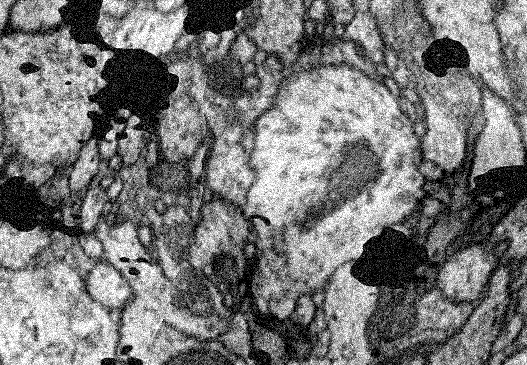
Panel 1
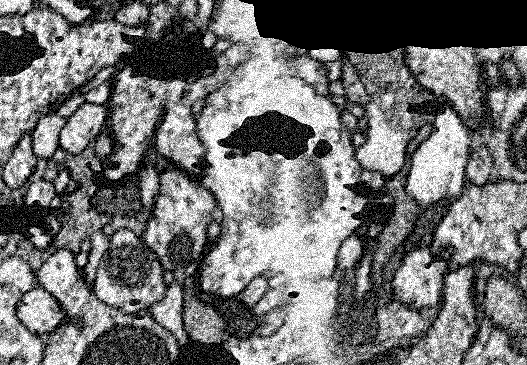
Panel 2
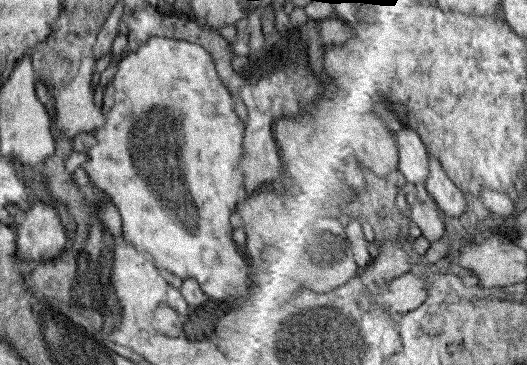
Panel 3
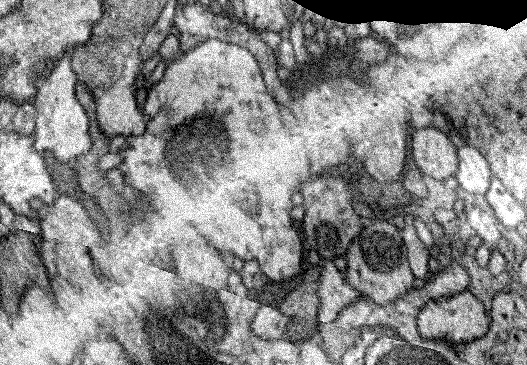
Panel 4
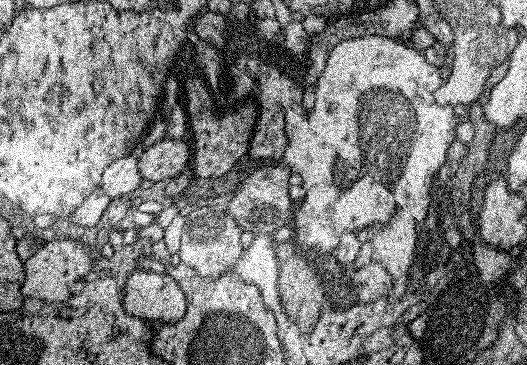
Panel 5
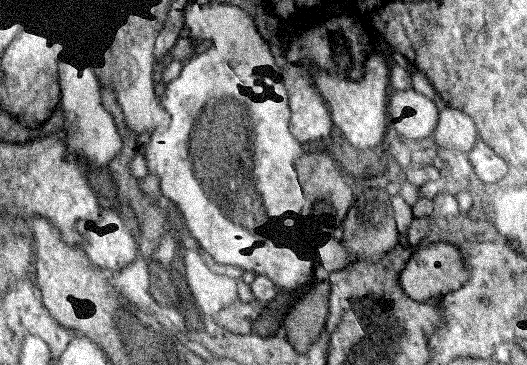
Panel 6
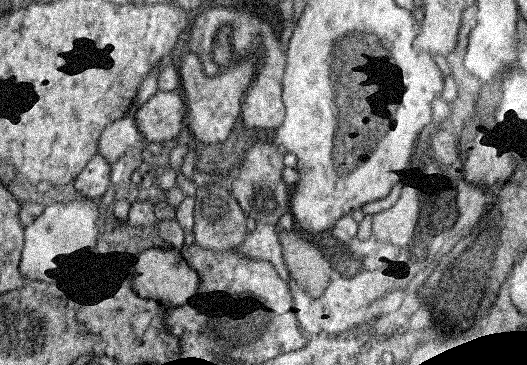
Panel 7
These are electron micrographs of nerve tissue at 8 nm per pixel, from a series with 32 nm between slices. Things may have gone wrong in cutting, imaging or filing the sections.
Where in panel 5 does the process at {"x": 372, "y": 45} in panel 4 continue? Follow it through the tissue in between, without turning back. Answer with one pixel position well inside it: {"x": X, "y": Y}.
{"x": 210, "y": 26}

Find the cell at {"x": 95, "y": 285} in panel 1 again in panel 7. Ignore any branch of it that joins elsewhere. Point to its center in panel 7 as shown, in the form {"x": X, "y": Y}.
{"x": 162, "y": 274}

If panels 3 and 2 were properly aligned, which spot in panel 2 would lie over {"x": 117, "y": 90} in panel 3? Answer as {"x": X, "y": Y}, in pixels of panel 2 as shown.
{"x": 335, "y": 129}

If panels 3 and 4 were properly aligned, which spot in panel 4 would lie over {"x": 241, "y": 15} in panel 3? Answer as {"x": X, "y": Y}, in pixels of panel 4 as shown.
{"x": 285, "y": 27}

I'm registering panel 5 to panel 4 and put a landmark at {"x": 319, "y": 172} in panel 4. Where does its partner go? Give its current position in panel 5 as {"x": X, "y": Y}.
{"x": 276, "y": 161}

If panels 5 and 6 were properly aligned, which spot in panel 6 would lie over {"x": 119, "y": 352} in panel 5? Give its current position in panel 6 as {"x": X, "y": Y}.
{"x": 482, "y": 321}

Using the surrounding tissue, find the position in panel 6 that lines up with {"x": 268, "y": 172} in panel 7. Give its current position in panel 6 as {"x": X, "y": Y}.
{"x": 314, "y": 183}

